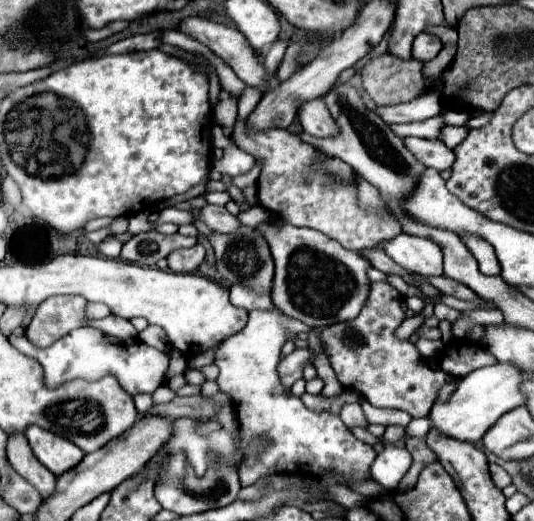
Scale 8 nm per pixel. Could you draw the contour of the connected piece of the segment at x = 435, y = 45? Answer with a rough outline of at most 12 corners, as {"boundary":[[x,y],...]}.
{"boundary":[[419,34],[413,42],[413,58],[432,60],[441,50],[441,40]]}

